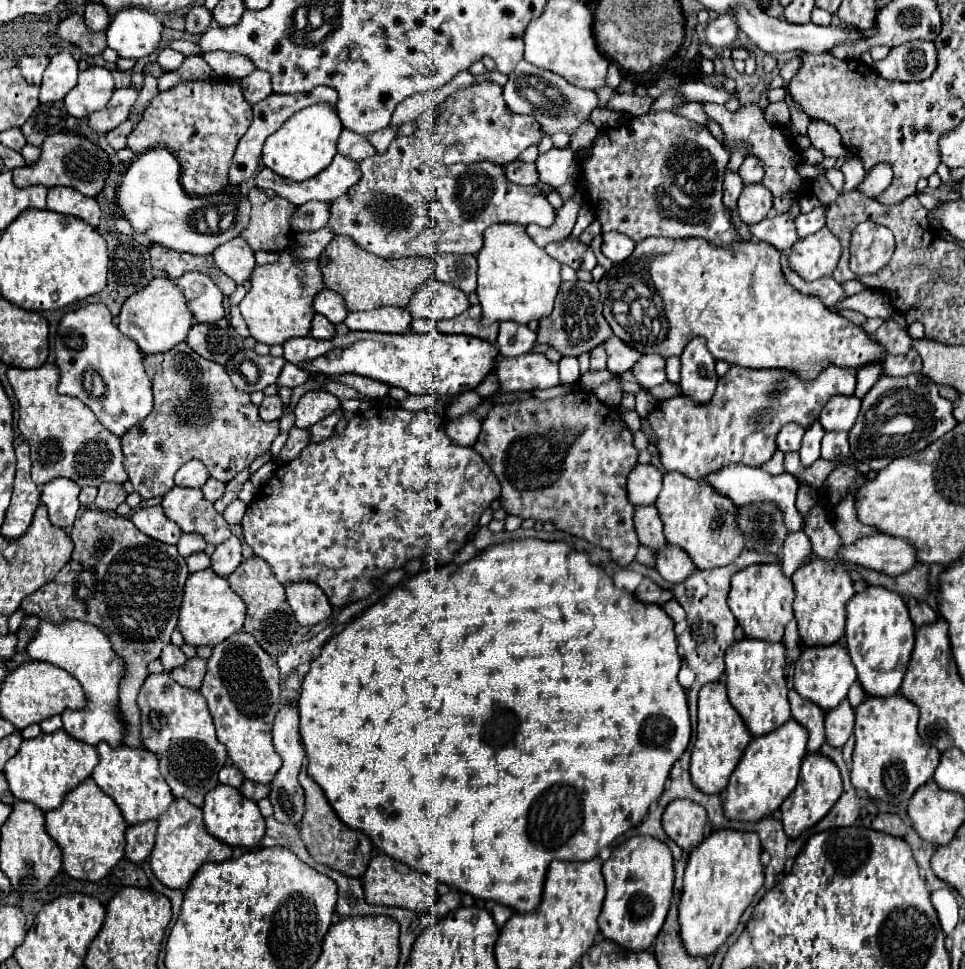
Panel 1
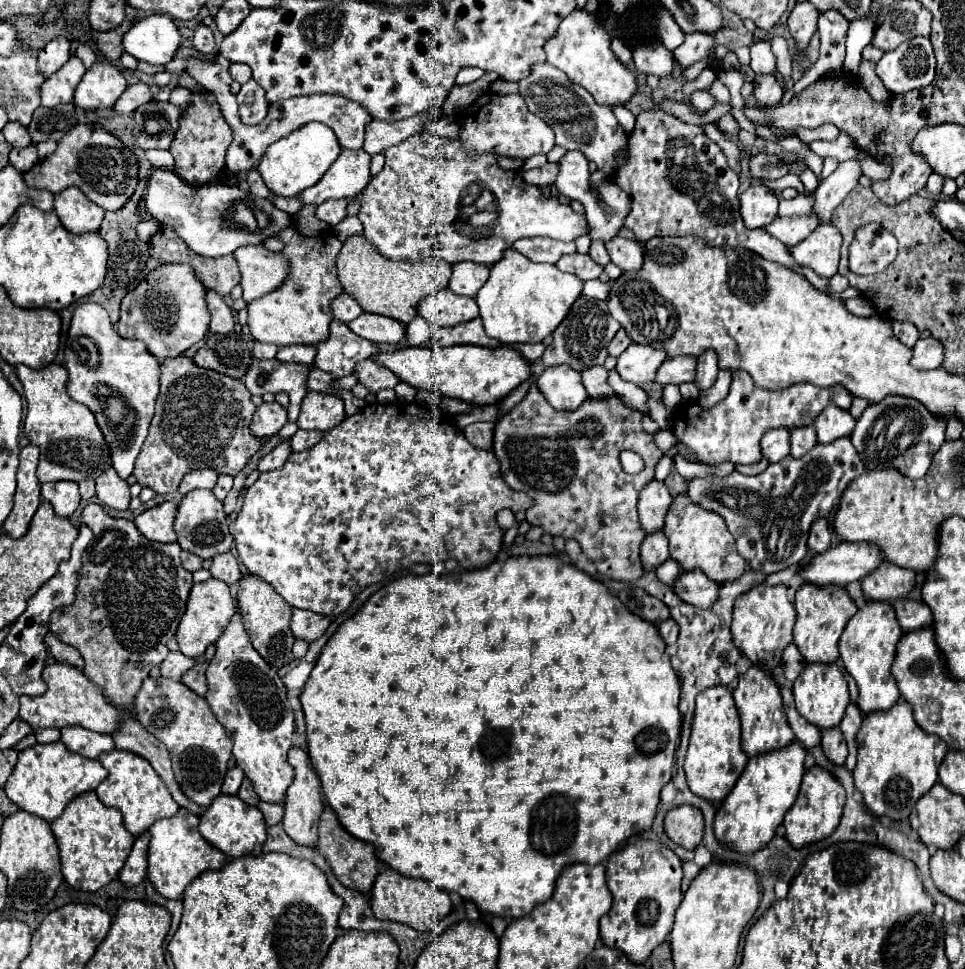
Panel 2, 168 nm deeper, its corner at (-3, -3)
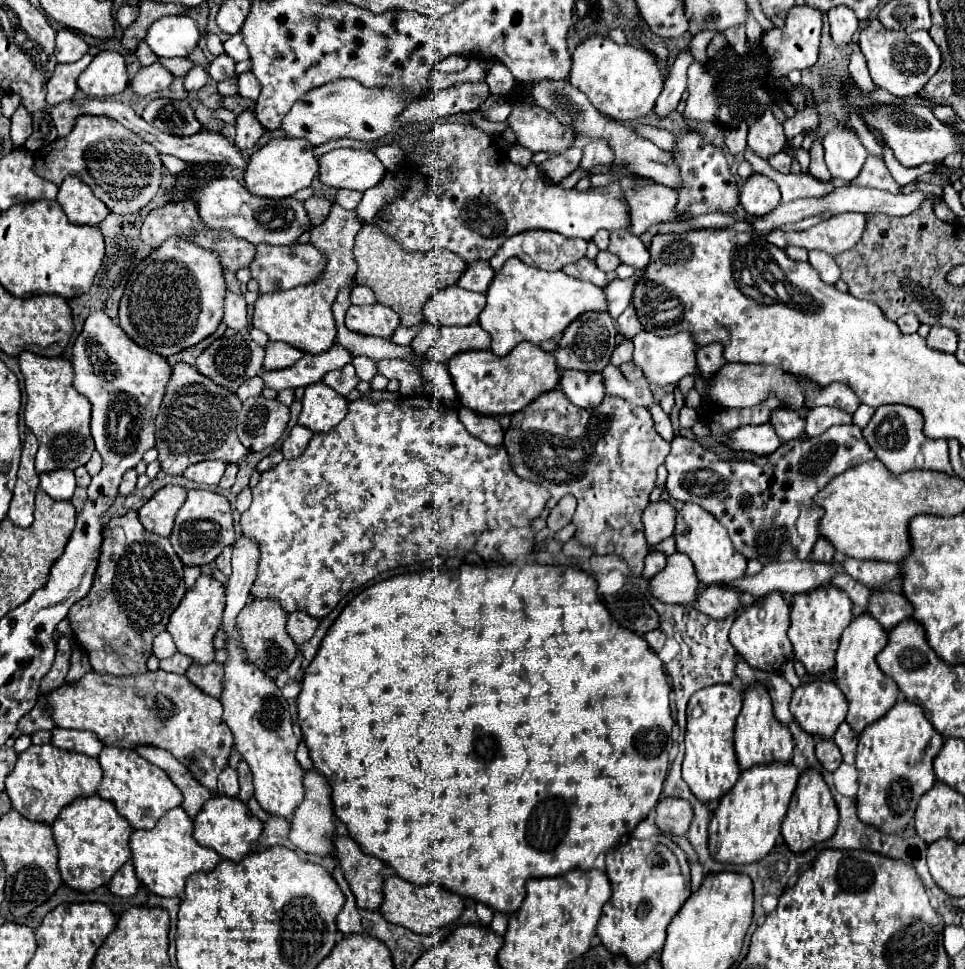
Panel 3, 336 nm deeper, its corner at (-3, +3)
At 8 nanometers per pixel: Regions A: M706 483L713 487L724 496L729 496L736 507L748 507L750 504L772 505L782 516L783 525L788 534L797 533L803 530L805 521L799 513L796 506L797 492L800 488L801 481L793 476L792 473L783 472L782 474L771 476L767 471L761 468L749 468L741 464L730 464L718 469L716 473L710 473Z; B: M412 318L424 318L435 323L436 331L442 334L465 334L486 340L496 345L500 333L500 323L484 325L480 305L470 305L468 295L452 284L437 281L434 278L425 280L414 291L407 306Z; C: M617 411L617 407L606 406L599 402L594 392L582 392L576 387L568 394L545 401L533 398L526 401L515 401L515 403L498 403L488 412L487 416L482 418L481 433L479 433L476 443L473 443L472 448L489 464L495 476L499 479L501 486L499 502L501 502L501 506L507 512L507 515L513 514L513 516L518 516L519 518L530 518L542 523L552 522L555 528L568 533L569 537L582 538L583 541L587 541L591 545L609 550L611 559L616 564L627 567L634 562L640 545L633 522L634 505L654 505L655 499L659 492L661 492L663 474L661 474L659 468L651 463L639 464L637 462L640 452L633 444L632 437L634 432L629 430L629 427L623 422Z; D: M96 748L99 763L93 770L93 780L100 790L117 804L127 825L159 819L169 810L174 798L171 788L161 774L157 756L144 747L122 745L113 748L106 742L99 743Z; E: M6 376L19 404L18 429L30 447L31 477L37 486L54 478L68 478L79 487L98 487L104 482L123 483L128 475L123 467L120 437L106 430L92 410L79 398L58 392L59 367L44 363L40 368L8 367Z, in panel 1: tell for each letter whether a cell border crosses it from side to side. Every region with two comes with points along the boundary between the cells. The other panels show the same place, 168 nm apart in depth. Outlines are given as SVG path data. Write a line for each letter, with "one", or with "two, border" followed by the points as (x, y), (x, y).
A: one
B: two, border (469, 304), (460, 314), (452, 318), (441, 319), (435, 323)
C: two, border (637, 462), (625, 478), (627, 498), (633, 505)
D: one
E: one

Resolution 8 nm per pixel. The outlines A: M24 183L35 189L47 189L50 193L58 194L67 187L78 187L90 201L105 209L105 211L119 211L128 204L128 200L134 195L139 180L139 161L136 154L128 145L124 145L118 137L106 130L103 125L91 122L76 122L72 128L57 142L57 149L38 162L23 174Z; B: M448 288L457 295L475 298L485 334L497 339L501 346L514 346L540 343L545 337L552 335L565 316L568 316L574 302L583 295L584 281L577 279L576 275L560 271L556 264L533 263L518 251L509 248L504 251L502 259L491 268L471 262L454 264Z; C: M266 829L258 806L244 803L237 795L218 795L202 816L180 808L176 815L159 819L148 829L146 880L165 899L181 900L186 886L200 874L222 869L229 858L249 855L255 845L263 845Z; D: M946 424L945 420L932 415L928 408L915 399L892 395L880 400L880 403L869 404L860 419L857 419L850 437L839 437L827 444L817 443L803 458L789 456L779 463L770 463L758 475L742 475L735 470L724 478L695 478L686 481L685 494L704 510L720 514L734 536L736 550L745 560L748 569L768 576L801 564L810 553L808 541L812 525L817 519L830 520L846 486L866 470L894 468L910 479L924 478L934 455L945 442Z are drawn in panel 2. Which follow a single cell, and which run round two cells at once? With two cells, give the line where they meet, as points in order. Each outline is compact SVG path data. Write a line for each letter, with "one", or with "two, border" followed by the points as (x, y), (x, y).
A: one
B: two, border (490, 268), (489, 275), (485, 283), (475, 294), (475, 298)
C: two, border (199, 816), (197, 825), (199, 834), (209, 844), (215, 846), (227, 859)
D: two, border (850, 437), (852, 446), (866, 469)

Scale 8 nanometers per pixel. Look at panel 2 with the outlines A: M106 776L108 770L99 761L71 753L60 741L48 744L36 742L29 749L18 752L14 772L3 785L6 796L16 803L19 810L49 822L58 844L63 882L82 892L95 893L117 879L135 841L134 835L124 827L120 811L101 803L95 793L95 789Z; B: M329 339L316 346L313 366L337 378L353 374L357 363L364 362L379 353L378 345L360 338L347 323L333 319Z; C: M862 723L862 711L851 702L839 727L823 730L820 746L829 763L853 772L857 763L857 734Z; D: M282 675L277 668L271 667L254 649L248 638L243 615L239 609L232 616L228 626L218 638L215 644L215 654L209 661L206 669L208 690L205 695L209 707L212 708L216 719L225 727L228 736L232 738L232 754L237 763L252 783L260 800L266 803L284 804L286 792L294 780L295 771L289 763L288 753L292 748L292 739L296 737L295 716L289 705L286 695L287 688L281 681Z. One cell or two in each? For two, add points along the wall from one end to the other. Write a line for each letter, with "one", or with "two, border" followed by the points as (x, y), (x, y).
A: two, border (94, 792), (82, 792), (56, 818), (49, 822)
B: one
C: two, border (839, 727), (848, 751), (844, 761), (845, 765)
D: one

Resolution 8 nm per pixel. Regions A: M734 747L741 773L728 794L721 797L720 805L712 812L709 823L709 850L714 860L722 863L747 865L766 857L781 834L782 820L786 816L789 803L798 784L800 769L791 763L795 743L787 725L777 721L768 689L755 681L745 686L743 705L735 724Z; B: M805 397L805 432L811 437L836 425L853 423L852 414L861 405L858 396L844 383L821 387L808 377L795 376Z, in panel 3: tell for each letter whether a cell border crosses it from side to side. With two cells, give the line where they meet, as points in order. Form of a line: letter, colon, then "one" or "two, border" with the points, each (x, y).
A: two, border (790, 762), (774, 761), (753, 764), (741, 771)
B: two, border (806, 411), (814, 406), (830, 405), (841, 408), (851, 414)

